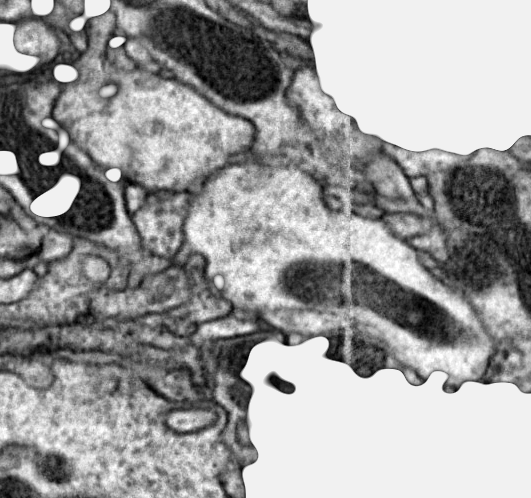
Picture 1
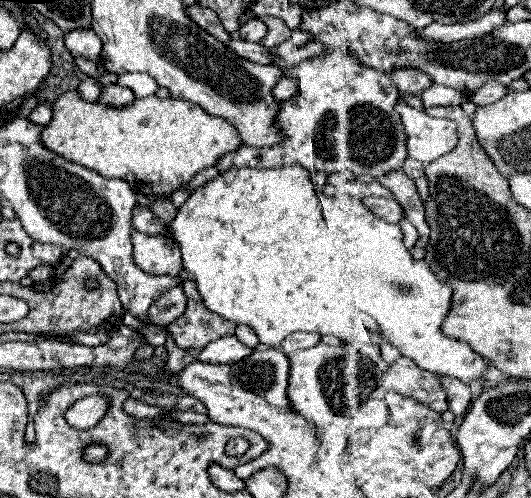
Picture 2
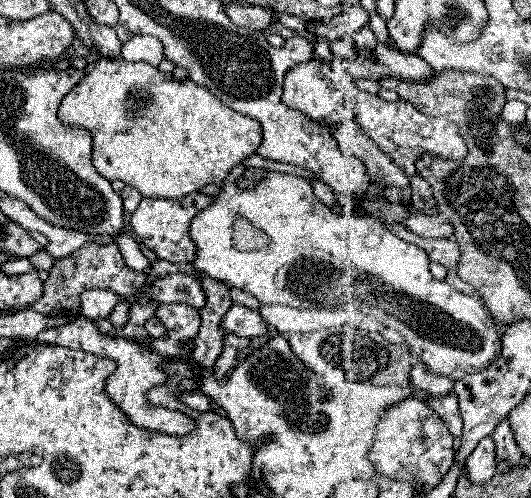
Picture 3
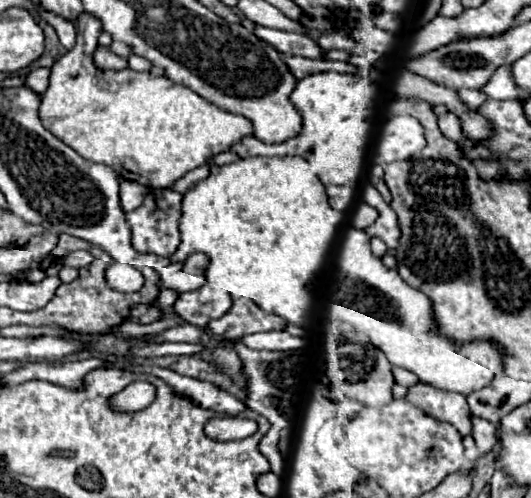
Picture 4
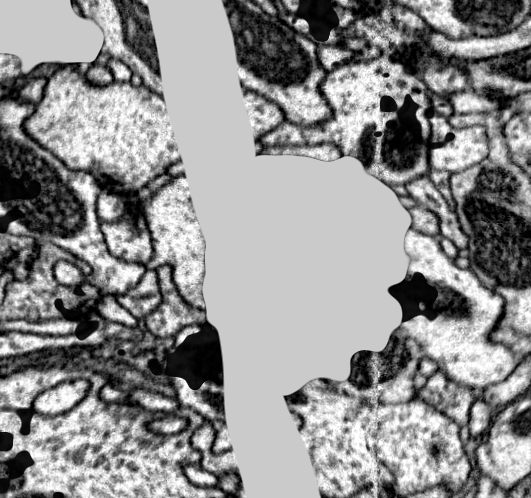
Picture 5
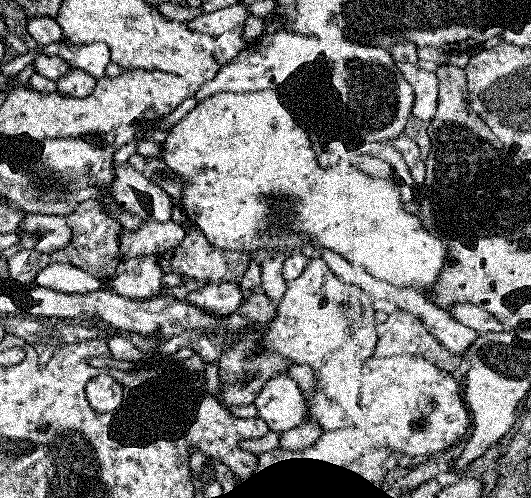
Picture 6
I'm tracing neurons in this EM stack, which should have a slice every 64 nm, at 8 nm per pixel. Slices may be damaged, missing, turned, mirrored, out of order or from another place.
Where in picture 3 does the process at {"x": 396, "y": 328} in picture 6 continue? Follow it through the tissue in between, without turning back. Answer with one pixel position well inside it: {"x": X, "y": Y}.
{"x": 447, "y": 408}

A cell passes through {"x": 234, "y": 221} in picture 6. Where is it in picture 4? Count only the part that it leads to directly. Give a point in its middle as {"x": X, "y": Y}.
{"x": 281, "y": 249}

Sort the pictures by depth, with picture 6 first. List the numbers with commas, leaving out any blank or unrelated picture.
6, 2, 5, 4, 1, 3

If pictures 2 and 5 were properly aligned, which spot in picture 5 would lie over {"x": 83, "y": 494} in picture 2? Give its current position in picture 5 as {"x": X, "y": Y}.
{"x": 44, "y": 486}

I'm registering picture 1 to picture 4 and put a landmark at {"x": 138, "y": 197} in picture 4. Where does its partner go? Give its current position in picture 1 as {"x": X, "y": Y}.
{"x": 143, "y": 199}

